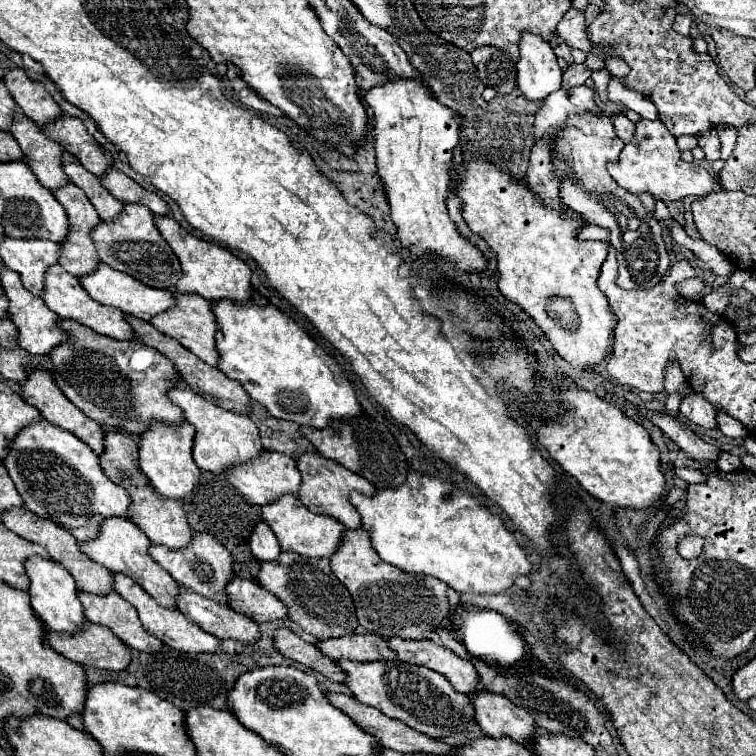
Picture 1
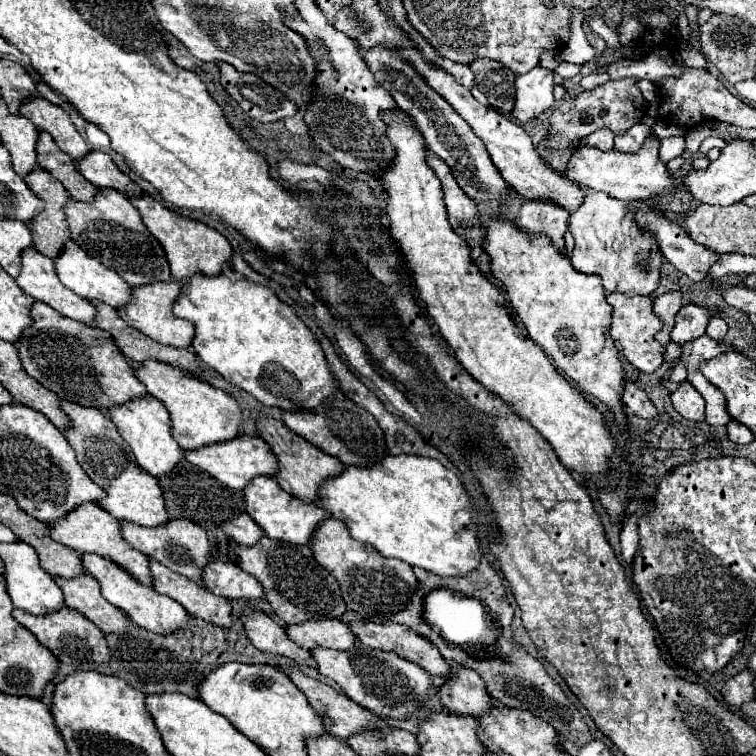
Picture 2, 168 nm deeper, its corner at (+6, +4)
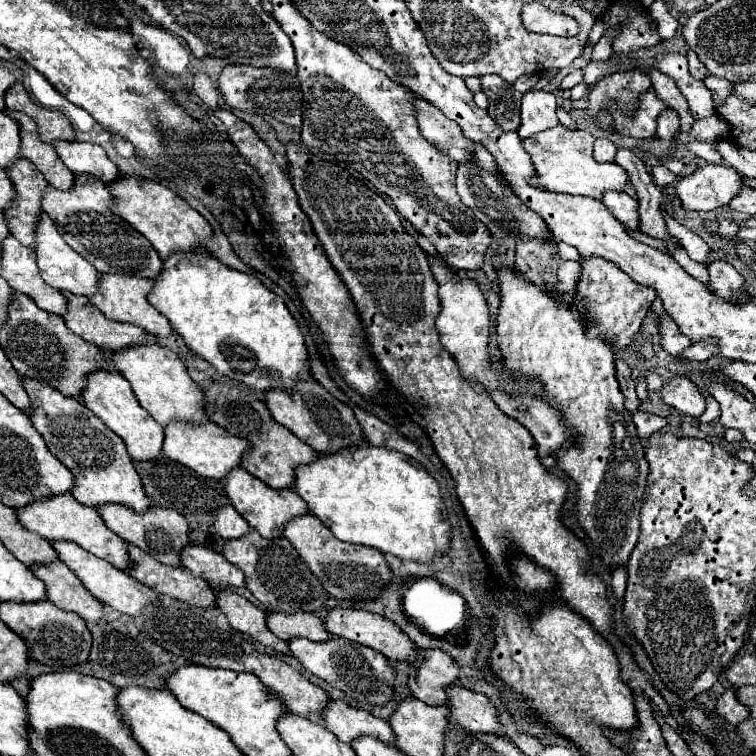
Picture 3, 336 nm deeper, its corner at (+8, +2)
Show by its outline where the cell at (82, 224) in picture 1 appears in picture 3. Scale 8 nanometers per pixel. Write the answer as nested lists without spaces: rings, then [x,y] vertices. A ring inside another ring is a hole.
[[[28,159],[16,161],[10,167],[8,177],[12,179],[18,193],[14,205],[4,211],[10,233],[22,245],[34,249],[36,247],[36,221],[40,219],[42,197],[44,197],[44,191],[48,191],[48,183],[44,175]]]

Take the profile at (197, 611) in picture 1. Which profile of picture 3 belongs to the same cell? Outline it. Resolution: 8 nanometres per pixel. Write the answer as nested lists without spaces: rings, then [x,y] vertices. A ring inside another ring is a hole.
[[[128,545],[130,551],[130,575],[140,583],[148,585],[160,595],[168,595],[172,599],[196,605],[200,609],[216,607],[216,593],[214,589],[200,577],[192,577],[186,567],[170,567],[164,565],[152,555],[134,545]]]

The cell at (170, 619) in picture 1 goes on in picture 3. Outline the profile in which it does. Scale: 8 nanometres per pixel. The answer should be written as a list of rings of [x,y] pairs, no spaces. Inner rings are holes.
[[[56,541],[56,543],[52,543],[52,545],[54,545],[54,549],[58,551],[60,561],[64,561],[64,563],[80,577],[80,581],[88,587],[88,591],[90,591],[98,601],[102,601],[104,605],[110,605],[112,609],[116,609],[116,611],[120,611],[120,613],[124,613],[124,615],[136,617],[136,615],[142,615],[146,603],[156,603],[156,601],[158,601],[158,595],[156,595],[150,587],[146,587],[146,585],[142,585],[140,581],[136,581],[130,573],[120,571],[120,569],[108,565],[104,559],[98,559],[96,555],[84,551],[84,549],[78,547],[76,543],[70,543],[70,541]]]

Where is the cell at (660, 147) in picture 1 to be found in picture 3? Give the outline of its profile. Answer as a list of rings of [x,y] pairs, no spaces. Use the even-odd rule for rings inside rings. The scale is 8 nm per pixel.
[[[558,125],[548,131],[540,131],[524,139],[524,149],[530,153],[536,169],[536,177],[530,183],[548,191],[602,199],[604,191],[624,191],[628,183],[628,173],[620,165],[598,163],[594,159],[592,135],[582,129],[568,129],[564,125]]]

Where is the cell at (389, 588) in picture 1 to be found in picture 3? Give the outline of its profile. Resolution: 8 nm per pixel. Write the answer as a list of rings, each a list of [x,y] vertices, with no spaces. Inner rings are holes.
[[[304,515],[304,517],[296,517],[288,521],[284,527],[284,537],[288,541],[294,539],[294,547],[300,553],[300,557],[308,563],[312,573],[322,579],[326,591],[334,595],[336,599],[348,597],[348,601],[354,601],[354,603],[372,601],[372,599],[378,599],[384,593],[384,589],[392,583],[394,573],[380,551],[336,539],[332,531],[328,531],[328,527],[324,527],[318,519],[314,519],[314,515]],[[300,533],[308,533],[308,537],[300,537]]]

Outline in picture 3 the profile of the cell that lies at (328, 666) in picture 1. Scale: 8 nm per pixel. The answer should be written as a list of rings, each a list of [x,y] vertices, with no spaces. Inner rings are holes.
[[[216,591],[218,597],[218,607],[226,613],[228,623],[240,631],[250,635],[252,639],[256,639],[258,643],[262,643],[264,647],[274,649],[276,653],[282,655],[292,655],[288,643],[280,641],[268,627],[266,627],[266,613],[262,609],[258,609],[256,605],[252,605],[248,599],[240,597],[234,591]]]

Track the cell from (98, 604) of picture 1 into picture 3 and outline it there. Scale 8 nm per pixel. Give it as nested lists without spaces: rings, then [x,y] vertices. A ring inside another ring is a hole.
[[[52,563],[52,565],[34,565],[30,567],[38,579],[46,583],[48,599],[62,611],[78,613],[86,623],[98,623],[104,615],[102,603],[88,595],[84,583],[68,571],[66,563]]]

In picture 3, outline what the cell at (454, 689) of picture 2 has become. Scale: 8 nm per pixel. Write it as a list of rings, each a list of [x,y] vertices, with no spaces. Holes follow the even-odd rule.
[[[422,649],[420,651],[420,663],[416,665],[416,673],[410,675],[408,687],[414,693],[416,699],[428,703],[428,705],[448,705],[448,697],[446,697],[446,689],[448,685],[454,685],[460,673],[460,665],[442,649]]]

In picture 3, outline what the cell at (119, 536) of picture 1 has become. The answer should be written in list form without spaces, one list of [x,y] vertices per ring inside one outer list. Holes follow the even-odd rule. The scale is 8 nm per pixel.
[[[54,495],[50,499],[40,499],[40,501],[34,501],[26,507],[22,507],[22,509],[16,509],[16,513],[18,513],[20,523],[28,531],[32,531],[32,533],[36,533],[48,541],[66,539],[66,541],[78,543],[82,549],[94,553],[96,557],[100,557],[108,563],[112,563],[114,567],[130,571],[128,543],[124,543],[124,539],[120,539],[116,533],[112,533],[106,527],[106,523],[100,519],[100,515],[94,511],[94,507],[76,503],[76,499],[72,499],[72,495]]]

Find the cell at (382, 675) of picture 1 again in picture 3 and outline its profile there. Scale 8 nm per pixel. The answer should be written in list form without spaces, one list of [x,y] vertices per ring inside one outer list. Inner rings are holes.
[[[332,637],[324,643],[314,643],[310,639],[292,639],[290,643],[292,655],[302,663],[306,671],[328,681],[332,687],[344,691],[358,703],[368,703],[376,707],[384,707],[392,699],[392,687],[396,683],[396,669],[388,657],[378,653],[372,647],[364,647],[360,643]]]

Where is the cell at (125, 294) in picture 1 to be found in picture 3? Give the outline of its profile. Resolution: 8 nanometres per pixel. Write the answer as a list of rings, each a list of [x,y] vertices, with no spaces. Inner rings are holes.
[[[40,213],[40,223],[38,223],[38,235],[36,235],[36,255],[38,255],[38,269],[42,279],[60,291],[70,291],[76,295],[84,295],[84,297],[92,297],[96,293],[96,287],[100,285],[100,273],[76,251],[72,251],[72,247],[68,247],[68,243],[64,243],[62,235],[56,231],[52,219],[48,219],[48,215]]]

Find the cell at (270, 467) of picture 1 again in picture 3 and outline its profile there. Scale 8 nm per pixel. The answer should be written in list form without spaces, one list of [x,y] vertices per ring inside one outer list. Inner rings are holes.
[[[170,423],[166,429],[166,439],[164,439],[164,453],[166,457],[170,457],[176,463],[186,465],[188,469],[196,471],[202,477],[214,479],[214,481],[222,481],[226,479],[226,475],[236,469],[242,467],[242,457],[244,453],[250,451],[250,443],[248,439],[230,435],[228,431],[224,431],[224,427],[216,425],[216,423],[206,423],[206,425],[188,425],[188,423]]]

